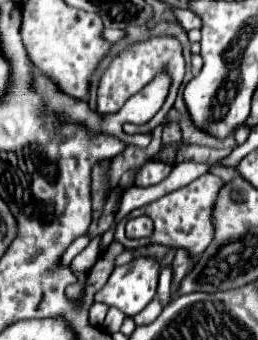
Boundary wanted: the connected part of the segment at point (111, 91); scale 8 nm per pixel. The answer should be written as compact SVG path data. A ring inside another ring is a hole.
M154 37L146 40L145 42L136 44L132 48L126 48L118 58L114 58L114 62L110 64L108 72L102 76L100 80L100 88L98 88L98 110L100 114L108 114L108 112L118 112L124 102L138 94L140 88L144 88L146 84L150 84L160 72L166 72L170 74L170 92L164 100L164 106L162 106L162 114L156 114L150 122L142 124L142 126L136 126L136 124L124 124L124 132L126 134L146 134L146 132L152 132L154 126L162 124L166 120L166 112L172 108L174 100L176 100L176 92L178 92L178 86L184 78L184 58L182 58L182 47L179 41L174 37Z

